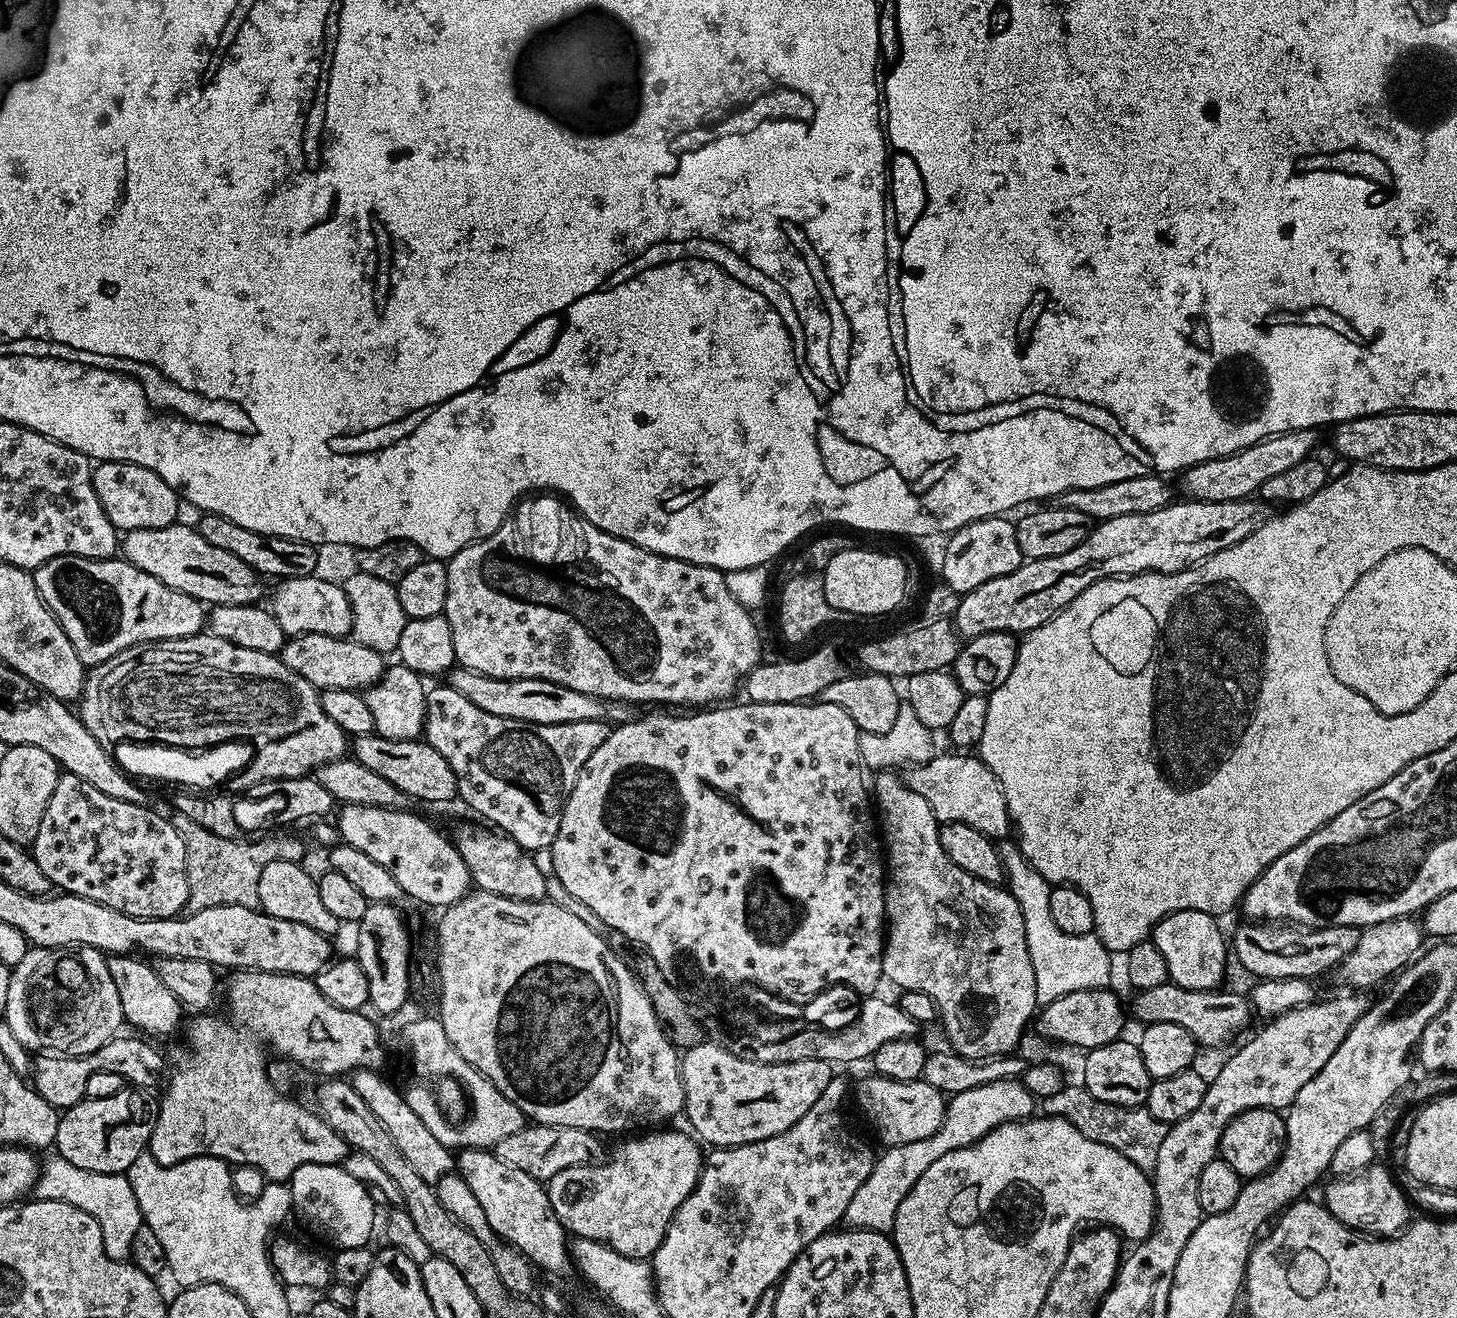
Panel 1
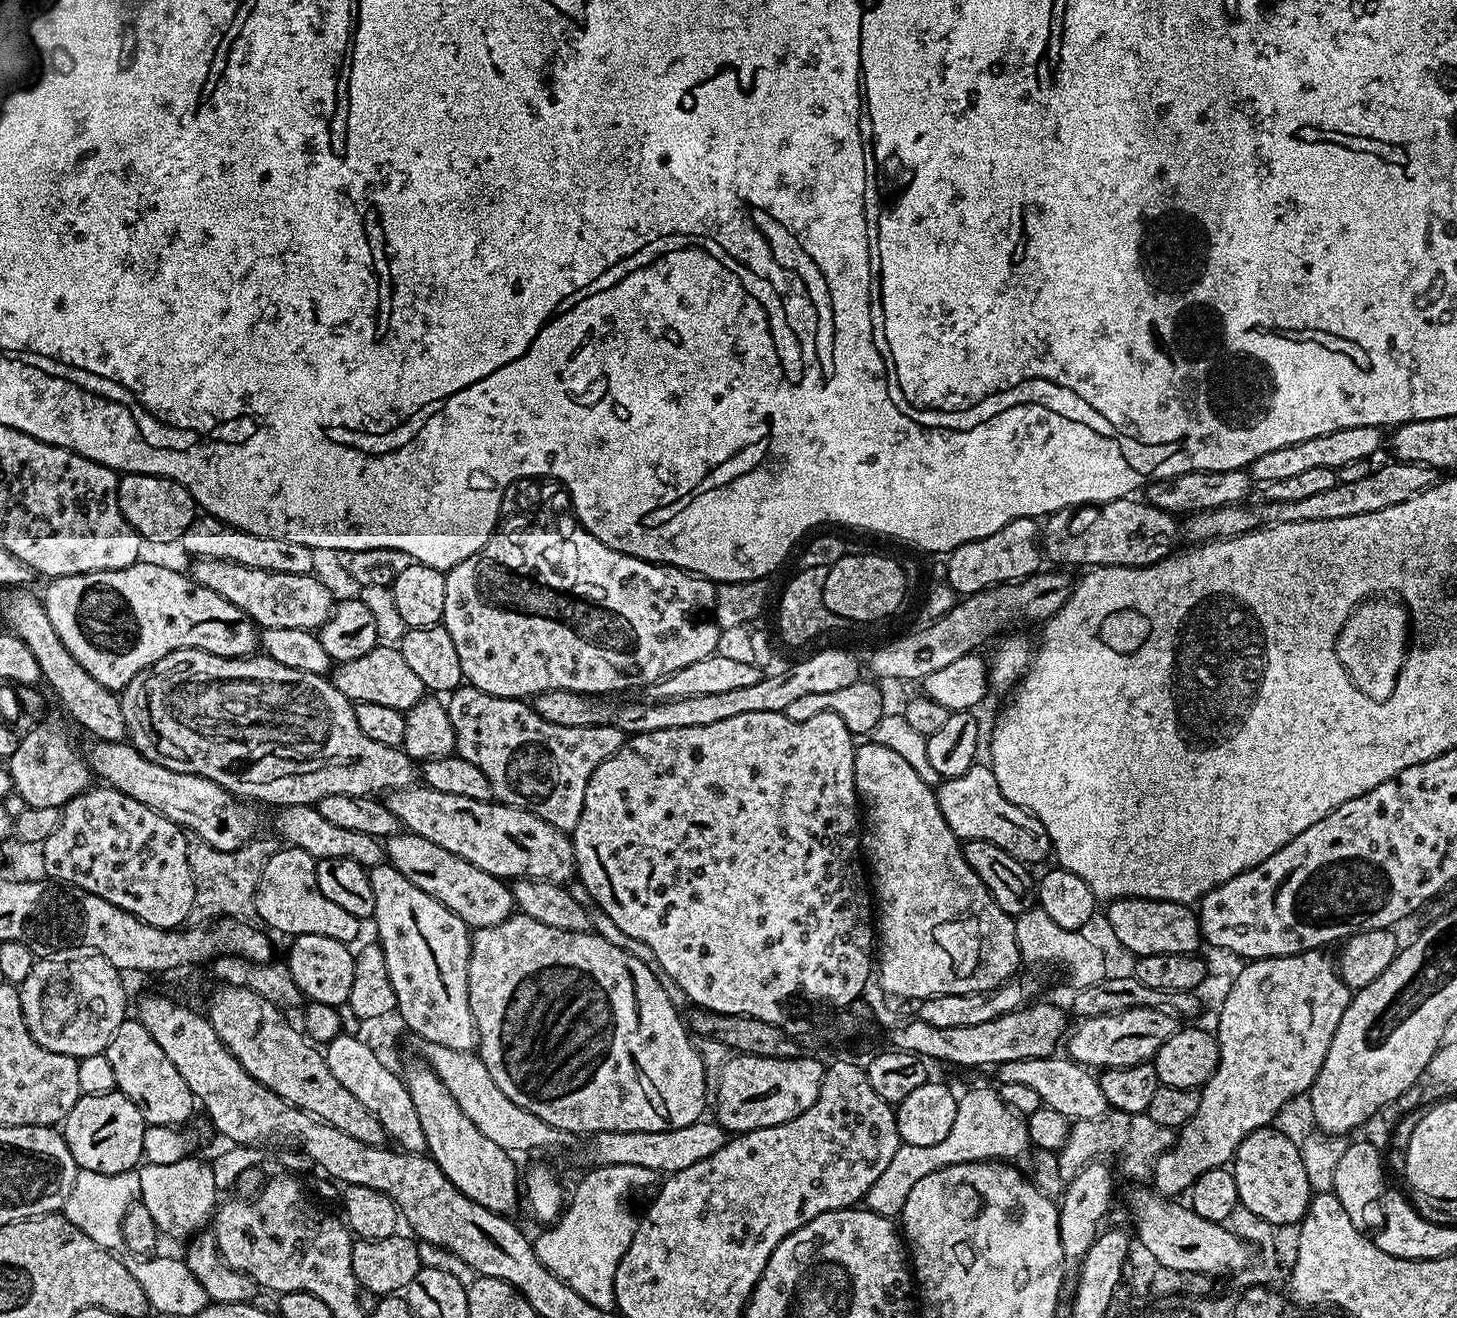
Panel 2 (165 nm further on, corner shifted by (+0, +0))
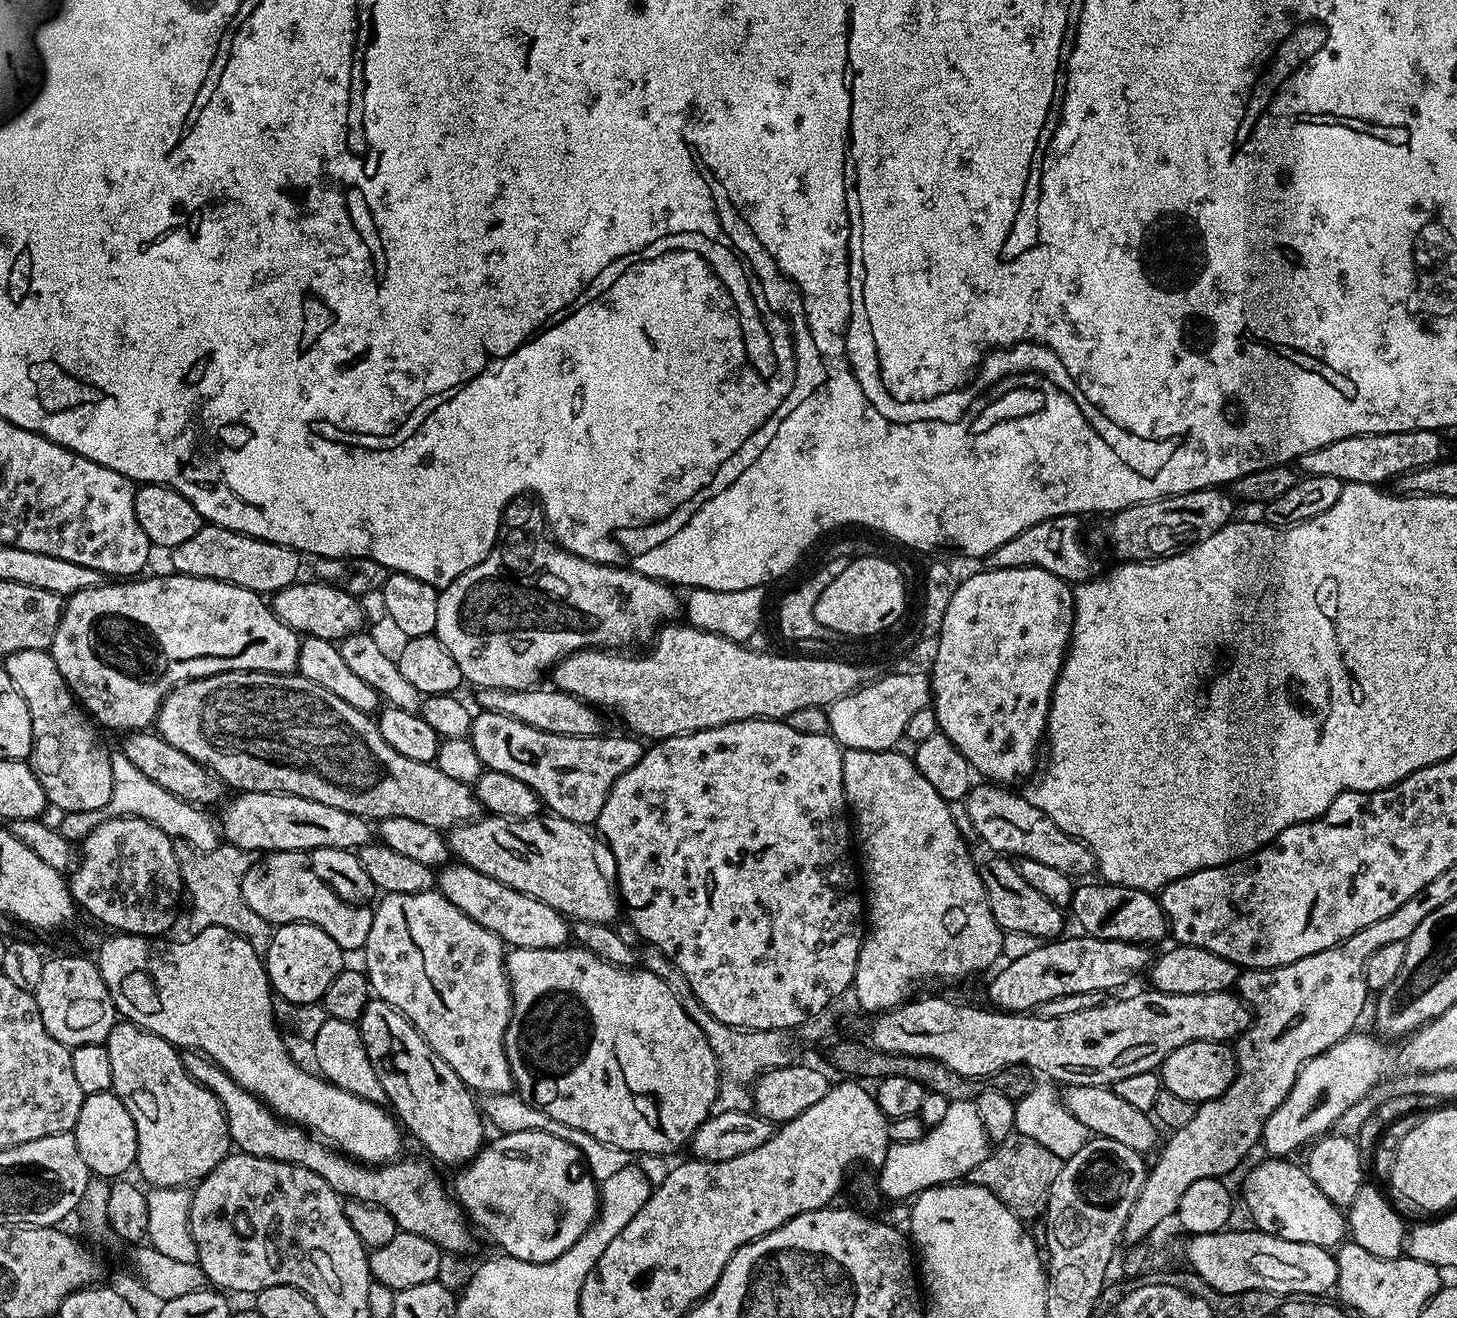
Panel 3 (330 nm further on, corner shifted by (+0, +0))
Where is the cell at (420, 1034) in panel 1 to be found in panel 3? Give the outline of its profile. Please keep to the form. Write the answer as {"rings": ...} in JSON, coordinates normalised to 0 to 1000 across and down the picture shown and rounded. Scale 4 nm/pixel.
{"rings":[[[353,828],[332,832],[331,844],[334,852],[337,855],[338,853],[341,856],[340,857],[341,860],[367,857],[372,860],[377,860],[380,863],[386,863],[386,866],[391,866],[391,869],[394,869],[398,873],[398,877],[404,888],[406,890],[406,895],[410,897],[419,894],[423,888],[427,888],[432,882],[432,875],[430,873],[427,873],[424,869],[419,869],[416,866],[410,866],[410,863],[406,863],[406,860],[402,860],[399,857],[394,857],[394,854],[388,854],[386,851],[382,851],[382,849],[377,848],[377,845],[372,845],[372,842],[364,839],[358,832],[355,832]]]}

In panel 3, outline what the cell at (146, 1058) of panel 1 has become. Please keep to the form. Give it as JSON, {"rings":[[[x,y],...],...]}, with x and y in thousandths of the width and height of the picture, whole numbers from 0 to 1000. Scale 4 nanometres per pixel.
{"rings":[[[80,775],[75,781],[73,794],[75,800],[75,812],[78,815],[77,828],[84,839],[89,842],[89,848],[92,848],[95,863],[92,886],[96,888],[95,895],[100,899],[104,901],[134,899],[139,892],[144,891],[150,882],[157,877],[160,867],[152,839],[147,829],[141,827],[129,814],[124,799],[119,792],[93,777]]]}

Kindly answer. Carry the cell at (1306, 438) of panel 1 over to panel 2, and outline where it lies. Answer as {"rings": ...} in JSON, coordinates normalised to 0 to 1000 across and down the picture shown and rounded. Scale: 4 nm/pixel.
{"rings":[[[927,323],[924,326],[916,326],[913,329],[905,329],[905,332],[896,332],[896,335],[891,335],[888,338],[879,338],[877,341],[872,341],[872,344],[866,344],[858,353],[858,360],[863,368],[867,369],[872,366],[881,366],[882,363],[886,363],[891,360],[894,360],[896,357],[900,357],[905,354],[922,357],[927,352],[931,352],[933,349],[936,349],[938,346],[942,346],[947,340],[948,325],[943,323]]]}

